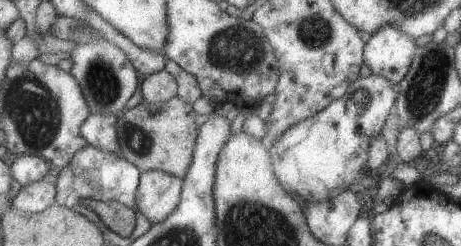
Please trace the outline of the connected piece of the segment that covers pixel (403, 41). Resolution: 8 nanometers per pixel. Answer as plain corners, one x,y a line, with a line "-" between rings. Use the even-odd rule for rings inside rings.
389,25
381,26
364,46
364,63
369,66
375,76
383,76
385,80
389,80
397,87
407,76
414,61
415,51
418,47
415,41
416,39
403,34
399,28

